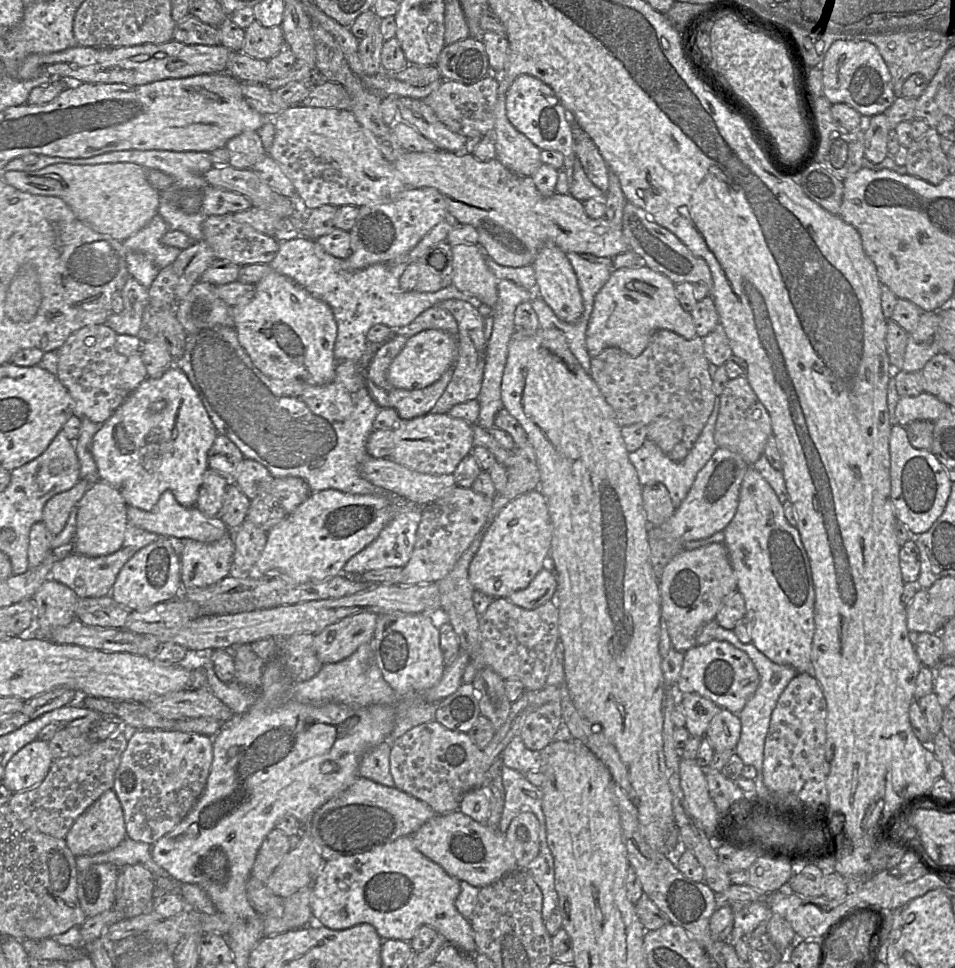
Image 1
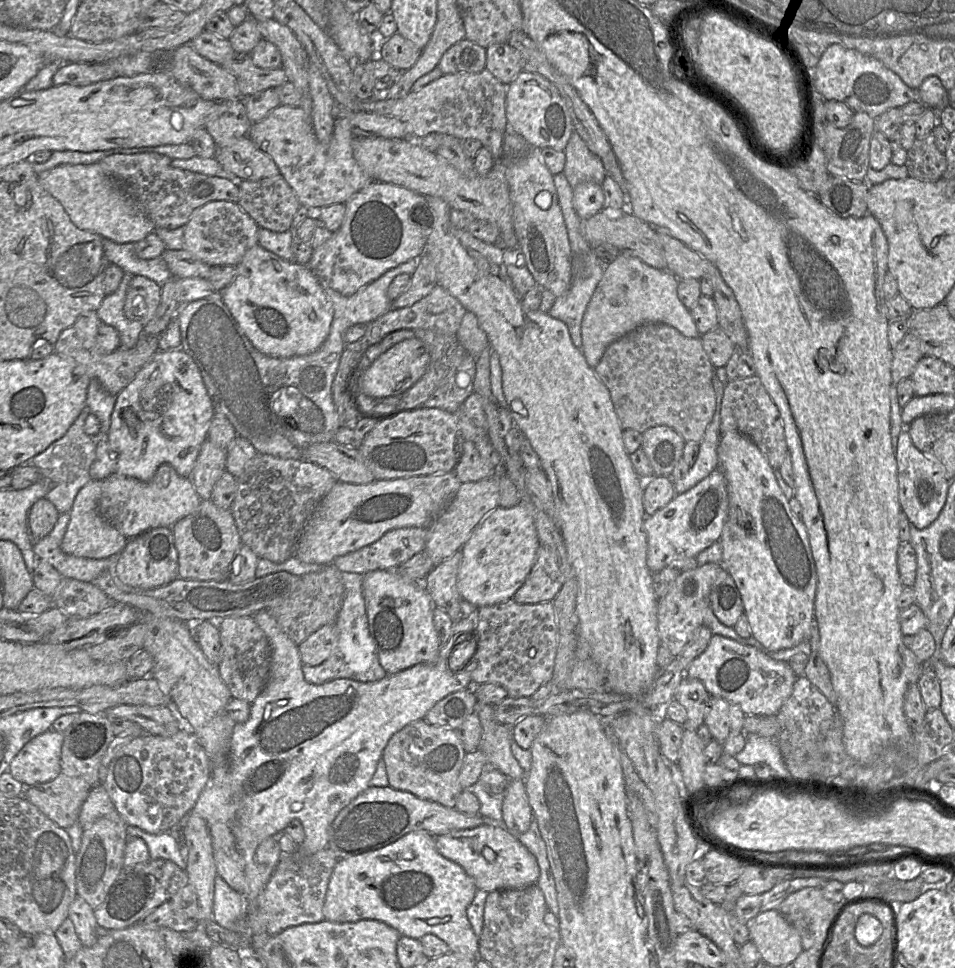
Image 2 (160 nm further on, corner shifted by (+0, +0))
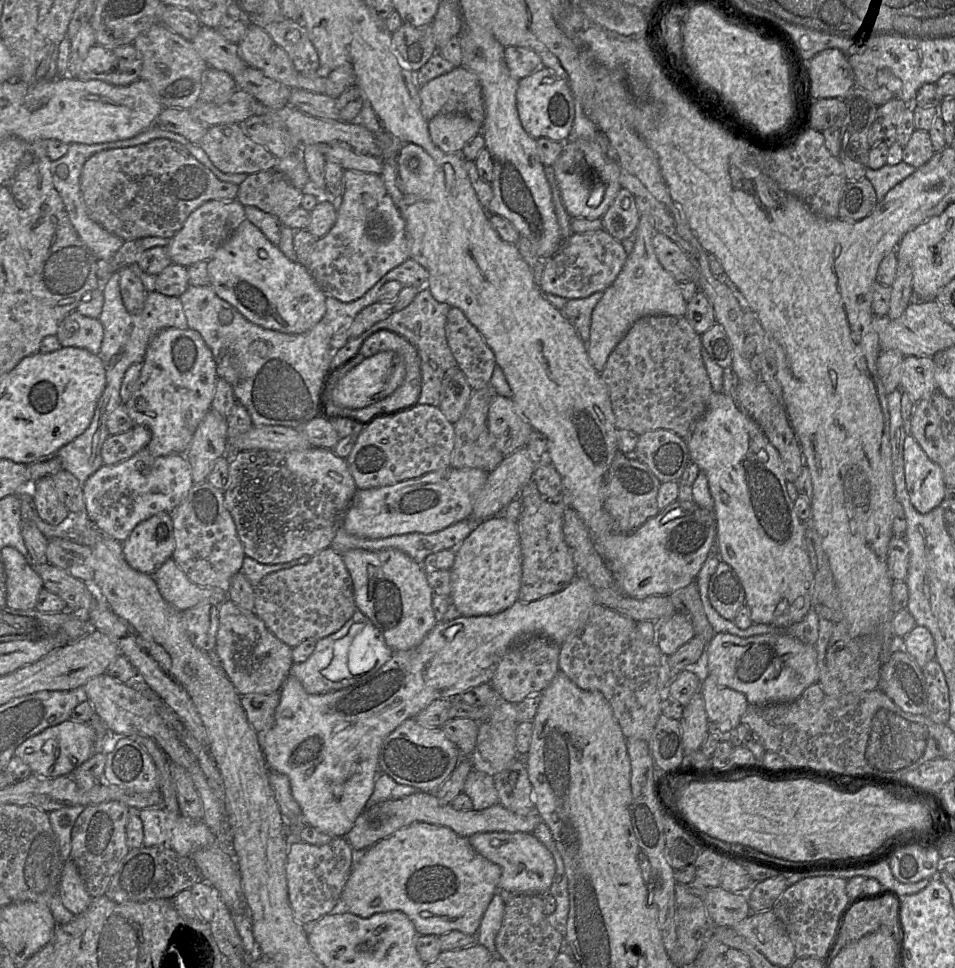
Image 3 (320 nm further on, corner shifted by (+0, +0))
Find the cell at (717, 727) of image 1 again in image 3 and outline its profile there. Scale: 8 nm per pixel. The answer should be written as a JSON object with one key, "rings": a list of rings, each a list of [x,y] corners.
{"rings":[[[710,674],[702,683],[701,693],[709,721],[729,721],[733,729],[741,723],[740,718],[749,705],[743,693],[719,685]]]}

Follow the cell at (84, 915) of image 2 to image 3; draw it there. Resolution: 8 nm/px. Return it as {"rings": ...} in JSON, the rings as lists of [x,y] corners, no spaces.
{"rings":[[[72,859],[64,862],[60,877],[59,895],[65,908],[74,916],[84,912],[91,903],[92,897],[89,895]]]}

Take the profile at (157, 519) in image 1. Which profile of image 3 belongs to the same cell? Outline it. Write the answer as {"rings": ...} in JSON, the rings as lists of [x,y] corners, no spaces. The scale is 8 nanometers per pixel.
{"rings":[[[146,448],[115,465],[103,464],[84,483],[84,512],[105,536],[123,543],[142,521],[159,512],[171,513],[193,485],[191,469],[180,454],[153,456]]]}

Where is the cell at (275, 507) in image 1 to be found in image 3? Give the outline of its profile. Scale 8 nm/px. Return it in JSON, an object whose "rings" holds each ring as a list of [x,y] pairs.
{"rings":[[[254,449],[231,455],[224,505],[233,518],[245,556],[263,564],[281,564],[304,555],[312,557],[330,547],[357,489],[346,459],[337,456],[332,449]]]}

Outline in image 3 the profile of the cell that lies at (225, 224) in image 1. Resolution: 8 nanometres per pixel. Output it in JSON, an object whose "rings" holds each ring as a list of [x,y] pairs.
{"rings":[[[210,200],[196,208],[187,217],[183,227],[171,238],[166,246],[173,264],[184,267],[199,261],[208,261],[228,240],[237,227],[246,219],[244,207],[235,200]]]}

